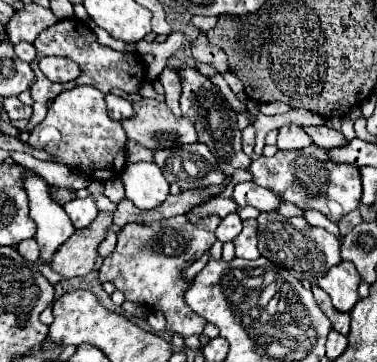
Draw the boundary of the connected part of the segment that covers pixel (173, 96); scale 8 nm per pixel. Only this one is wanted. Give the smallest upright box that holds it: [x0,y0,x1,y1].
[159,68,181,116]

